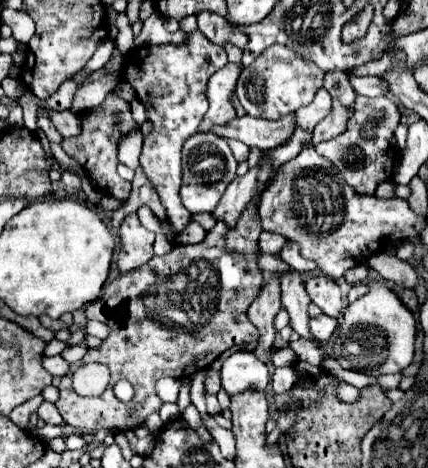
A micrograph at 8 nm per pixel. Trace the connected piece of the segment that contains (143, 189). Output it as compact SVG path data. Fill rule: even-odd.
M139 168L139 170L135 172L135 178L133 178L133 192L131 192L129 200L125 202L125 206L121 206L121 208L117 208L117 210L113 212L113 220L111 220L111 226L113 226L113 228L111 228L111 230L113 230L115 236L117 236L117 232L119 232L119 226L121 226L123 218L125 218L127 214L137 212L141 206L149 206L159 220L163 220L163 222L167 220L167 212L163 210L163 204L159 202L159 196L155 194L155 188L151 186L151 182L145 178L143 170Z

